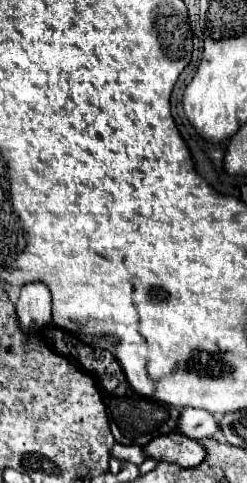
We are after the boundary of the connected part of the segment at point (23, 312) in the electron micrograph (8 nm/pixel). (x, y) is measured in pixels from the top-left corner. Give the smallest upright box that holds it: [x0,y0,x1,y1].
[16,283,52,335]

